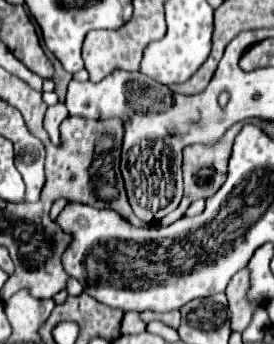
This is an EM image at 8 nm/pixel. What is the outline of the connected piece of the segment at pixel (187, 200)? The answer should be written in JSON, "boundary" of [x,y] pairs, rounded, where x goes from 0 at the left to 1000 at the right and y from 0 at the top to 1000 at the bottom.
{"boundary":[[[891,358],[847,363],[810,392],[810,404],[796,416],[781,416],[781,422],[715,416],[715,422],[686,422],[672,433],[672,480],[664,480],[664,491],[672,491],[672,573],[664,573],[650,608],[635,613],[635,631],[620,625],[620,642],[628,637],[642,642],[650,631],[664,631],[679,619],[679,608],[693,602],[701,584],[715,584],[715,578],[759,578],[759,573],[774,573],[818,538],[818,526],[825,526],[825,480],[832,480],[832,462],[839,462],[839,433],[847,433],[854,398],[861,398],[869,375],[883,375],[883,363]]]}

